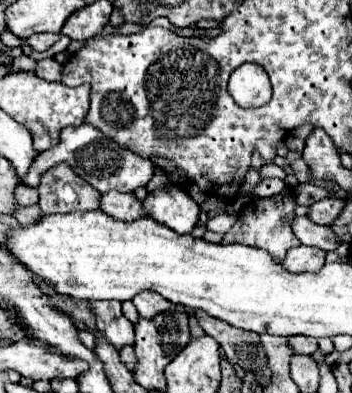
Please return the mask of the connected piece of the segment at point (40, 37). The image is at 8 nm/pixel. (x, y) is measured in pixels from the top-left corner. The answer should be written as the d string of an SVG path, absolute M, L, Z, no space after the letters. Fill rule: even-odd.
M32 34L30 38L26 38L26 42L32 46L32 50L44 52L44 50L48 50L58 38L60 38L60 34Z

